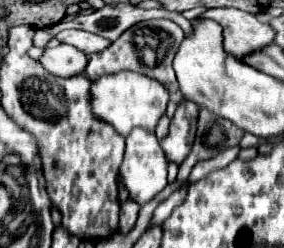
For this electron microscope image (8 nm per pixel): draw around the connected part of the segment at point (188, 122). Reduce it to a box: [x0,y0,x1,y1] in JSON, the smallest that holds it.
[161,100,199,164]

